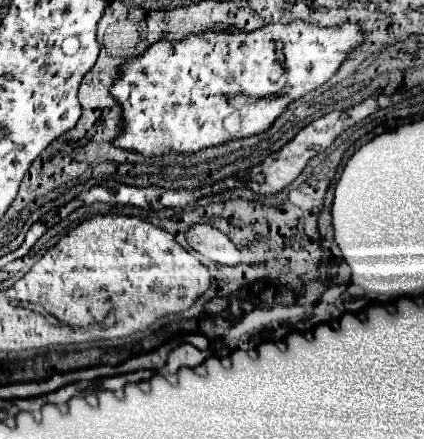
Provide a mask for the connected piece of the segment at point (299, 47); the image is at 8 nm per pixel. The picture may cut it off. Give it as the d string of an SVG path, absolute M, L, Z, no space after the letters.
M295 20L289 24L269 24L263 28L257 28L253 32L237 28L237 26L227 26L227 28L207 28L207 30L199 30L193 36L185 36L181 40L169 40L167 32L163 32L165 36L161 36L157 42L153 42L143 54L125 60L119 68L119 80L115 80L115 84L111 86L111 96L115 98L115 102L121 106L121 132L119 136L113 140L113 146L123 148L123 150L131 150L135 154L141 154L143 158L153 158L153 156L163 156L163 154L183 154L183 156L191 156L199 150L211 148L211 146L221 146L229 140L241 140L241 138L249 138L255 134L263 134L265 130L269 130L273 126L273 122L287 110L287 106L295 100L299 100L301 96L317 90L319 86L323 86L325 82L329 82L329 78L343 66L343 62L351 56L351 52L361 46L365 42L363 30L359 28L359 24L341 24L341 26L319 26L319 24L309 24L303 20Z

